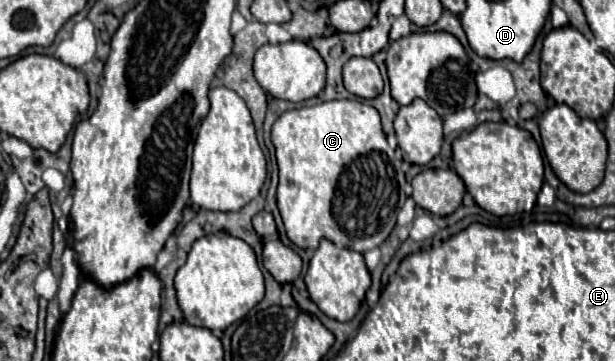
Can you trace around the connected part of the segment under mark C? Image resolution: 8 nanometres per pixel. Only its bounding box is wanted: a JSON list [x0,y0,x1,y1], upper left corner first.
[271,100,407,252]

